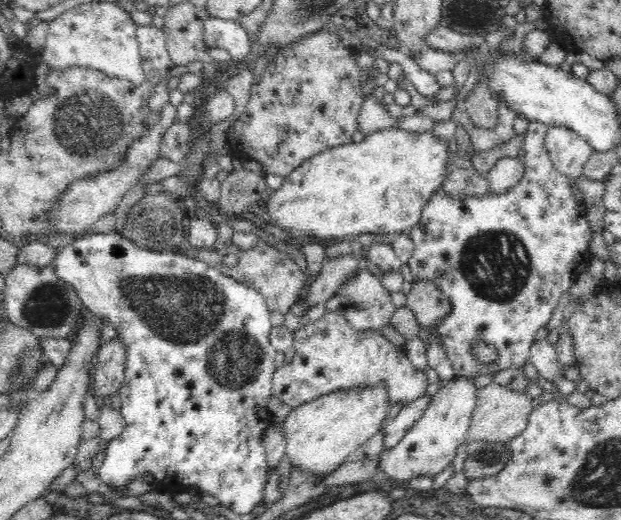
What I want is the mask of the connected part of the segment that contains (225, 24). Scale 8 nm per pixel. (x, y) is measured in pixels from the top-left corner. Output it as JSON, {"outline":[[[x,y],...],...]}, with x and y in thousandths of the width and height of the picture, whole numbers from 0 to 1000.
{"outline":[[[343,33],[329,40],[330,75],[341,92],[359,92],[374,106],[374,123],[388,125],[404,96],[399,60],[385,42]]]}

